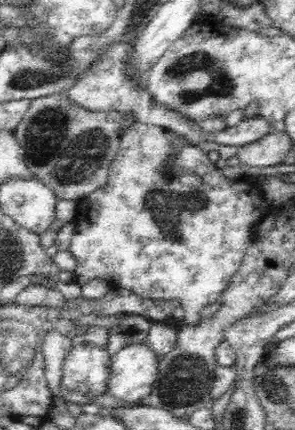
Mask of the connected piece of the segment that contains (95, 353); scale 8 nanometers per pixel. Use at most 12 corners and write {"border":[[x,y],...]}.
{"border":[[90,343],[72,349],[62,390],[85,405],[109,393],[111,355]]}

